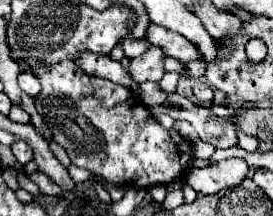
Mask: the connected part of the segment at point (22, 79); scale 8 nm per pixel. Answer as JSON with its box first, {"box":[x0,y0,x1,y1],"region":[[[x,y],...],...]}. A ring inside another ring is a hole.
{"box":[19,70,39,96],"region":[[[23,70],[23,72],[19,74],[19,86],[21,86],[23,92],[27,92],[27,94],[31,94],[31,96],[35,96],[35,94],[39,92],[39,90],[37,90],[39,80],[37,80],[29,70]],[[31,86],[33,86],[33,90],[31,90]]]}

